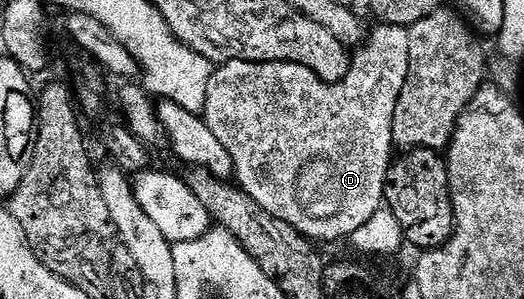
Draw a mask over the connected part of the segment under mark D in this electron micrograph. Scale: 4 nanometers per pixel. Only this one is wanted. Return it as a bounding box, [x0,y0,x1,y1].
[201,24,411,243]

